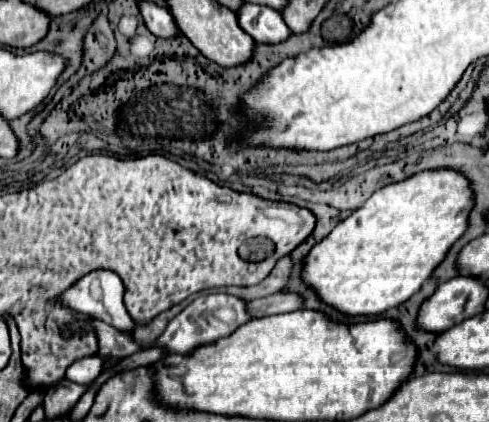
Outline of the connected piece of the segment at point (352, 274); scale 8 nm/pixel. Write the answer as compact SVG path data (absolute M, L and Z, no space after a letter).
M426 170L376 190L362 208L352 212L346 220L318 242L302 260L302 282L310 286L316 296L346 316L378 316L388 308L400 306L430 278L432 270L444 260L450 246L468 228L468 212L472 208L472 192L468 180L456 170Z

